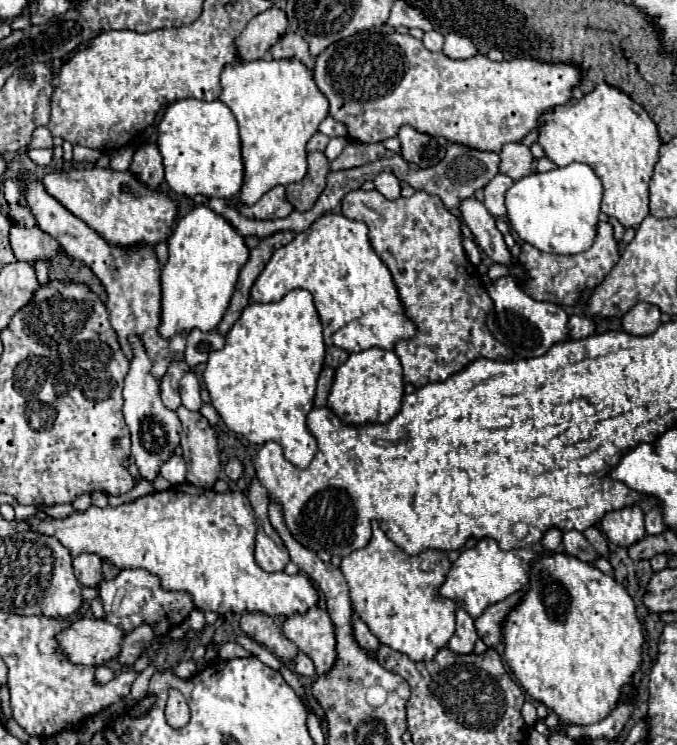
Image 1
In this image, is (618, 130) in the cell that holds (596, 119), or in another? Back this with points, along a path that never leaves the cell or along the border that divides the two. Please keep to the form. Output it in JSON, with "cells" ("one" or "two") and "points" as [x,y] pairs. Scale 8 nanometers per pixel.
{"cells":"one","points":[[605,120]]}

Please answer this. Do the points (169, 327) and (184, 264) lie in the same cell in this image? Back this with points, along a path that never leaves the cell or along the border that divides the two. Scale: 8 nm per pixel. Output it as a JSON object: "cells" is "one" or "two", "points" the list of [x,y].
{"cells":"one","points":[[172,296]]}

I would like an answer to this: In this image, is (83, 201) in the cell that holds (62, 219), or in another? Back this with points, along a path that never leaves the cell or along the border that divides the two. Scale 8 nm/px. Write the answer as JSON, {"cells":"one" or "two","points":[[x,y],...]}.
{"cells":"two","points":[[41,180],[46,192],[49,192],[50,196],[56,198],[74,216],[86,222],[104,240],[116,246]]}

